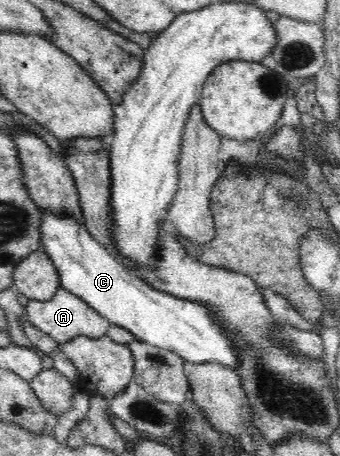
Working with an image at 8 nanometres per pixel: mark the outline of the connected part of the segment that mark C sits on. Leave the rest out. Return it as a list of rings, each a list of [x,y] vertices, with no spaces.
[[[40,209],[43,216],[41,250],[51,259],[53,266],[57,269],[60,284],[65,290],[81,298],[112,325],[127,329],[137,341],[146,342],[163,350],[170,350],[189,363],[219,363],[237,372],[242,362],[239,359],[239,353],[229,341],[227,333],[221,329],[221,325],[213,319],[211,309],[205,303],[175,297],[151,287],[137,274],[133,274],[119,258],[111,255],[109,249],[105,249],[101,243],[97,242],[95,237],[89,233],[84,222],[78,222],[65,213],[55,214],[47,209]]]

